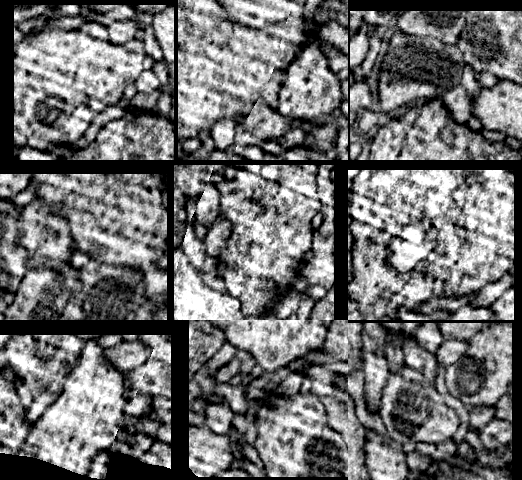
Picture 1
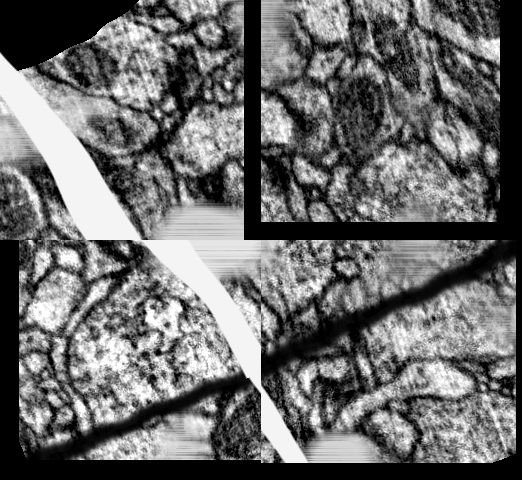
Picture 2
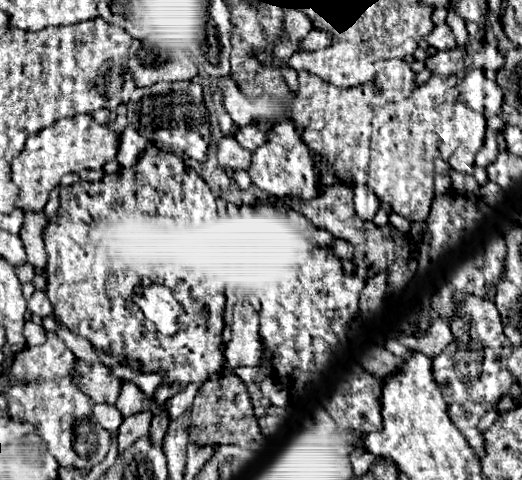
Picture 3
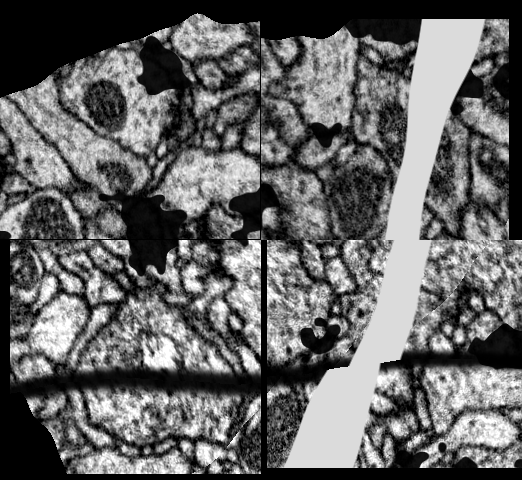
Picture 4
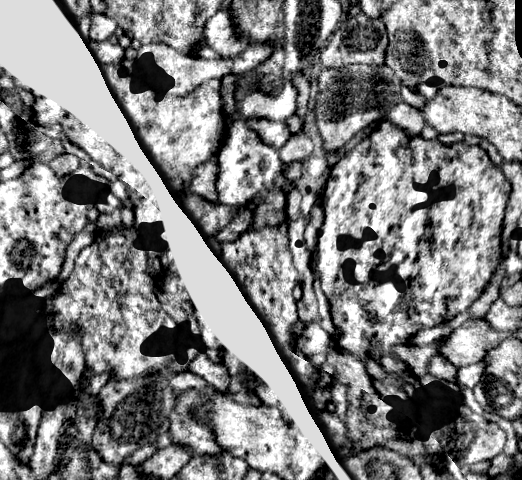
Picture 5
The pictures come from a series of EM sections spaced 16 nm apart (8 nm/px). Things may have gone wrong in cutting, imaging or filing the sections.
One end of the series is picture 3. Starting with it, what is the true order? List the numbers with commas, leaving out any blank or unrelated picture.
3, 1, 5, 2, 4

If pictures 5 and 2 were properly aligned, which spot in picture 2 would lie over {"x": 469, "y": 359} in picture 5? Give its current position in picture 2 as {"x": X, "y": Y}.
{"x": 48, "y": 280}

